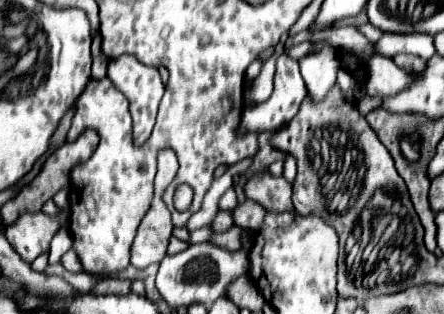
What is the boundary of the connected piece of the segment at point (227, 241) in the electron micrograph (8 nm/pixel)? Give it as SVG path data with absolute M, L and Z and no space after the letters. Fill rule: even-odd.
M232 226L229 230L217 234L216 238L216 243L214 242L214 236L212 236L209 239L209 242L223 246L224 248L228 249L229 251L237 251L242 249L242 243L241 243L241 233L242 233L242 228L238 226Z

